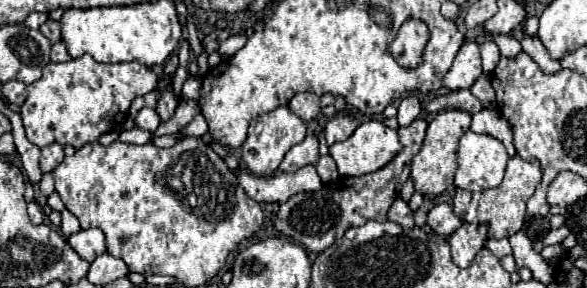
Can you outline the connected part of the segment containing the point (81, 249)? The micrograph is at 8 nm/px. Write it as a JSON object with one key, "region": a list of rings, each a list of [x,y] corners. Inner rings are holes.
{"region":[[[99,228],[81,230],[81,232],[73,234],[73,236],[69,236],[69,244],[87,262],[93,262],[99,254],[103,254],[107,250],[107,246],[105,246],[105,234]]]}

